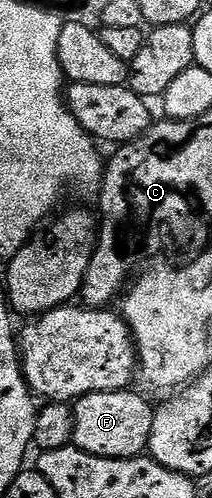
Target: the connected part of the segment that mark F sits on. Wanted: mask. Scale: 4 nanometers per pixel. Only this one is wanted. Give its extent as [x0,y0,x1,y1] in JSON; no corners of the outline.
[73,389,155,459]

